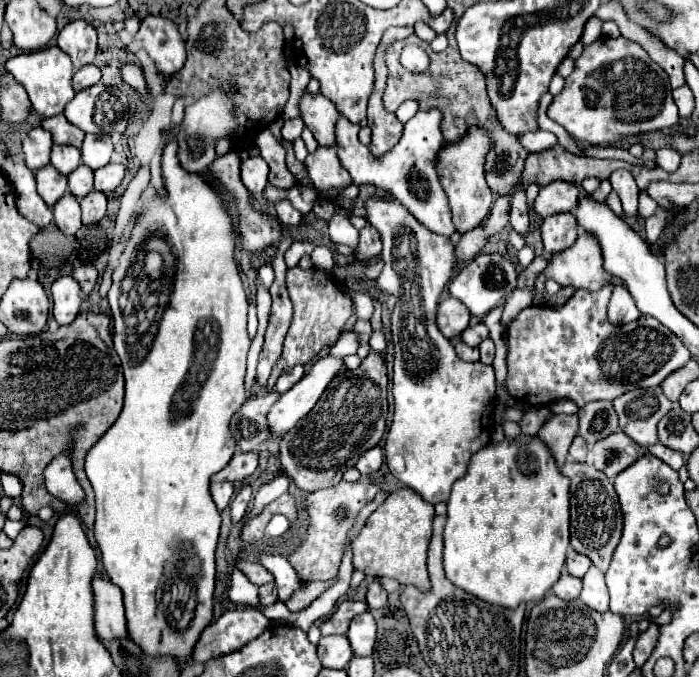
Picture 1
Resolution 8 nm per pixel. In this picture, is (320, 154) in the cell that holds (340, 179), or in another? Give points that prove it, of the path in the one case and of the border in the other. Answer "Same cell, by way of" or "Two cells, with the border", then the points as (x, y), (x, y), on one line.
Same cell, by way of (327, 168)

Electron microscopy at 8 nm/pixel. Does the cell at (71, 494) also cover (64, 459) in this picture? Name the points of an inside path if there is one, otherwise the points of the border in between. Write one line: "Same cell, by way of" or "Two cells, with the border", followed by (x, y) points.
Same cell, by way of (55, 473)

